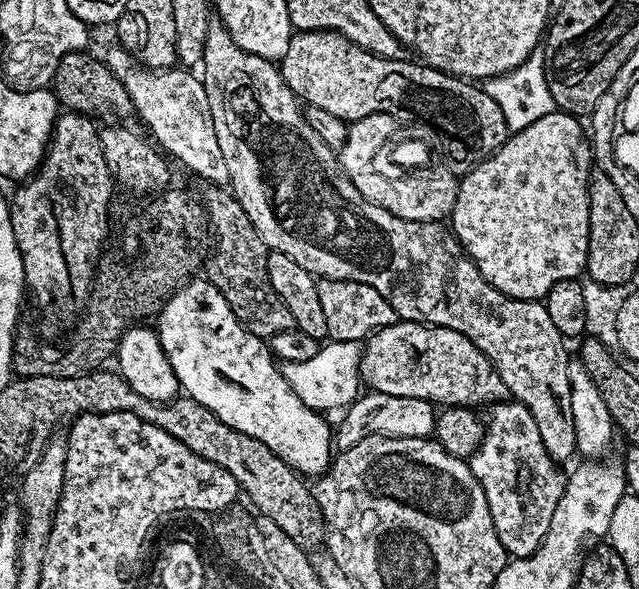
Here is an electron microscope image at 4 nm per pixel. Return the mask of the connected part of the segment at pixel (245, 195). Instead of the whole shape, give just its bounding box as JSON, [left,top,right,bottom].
[200,17,577,461]

